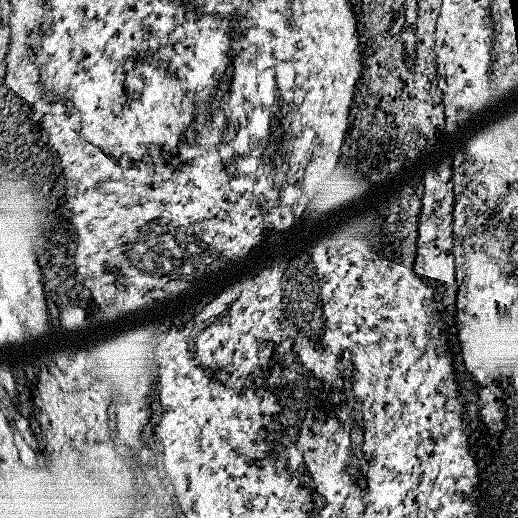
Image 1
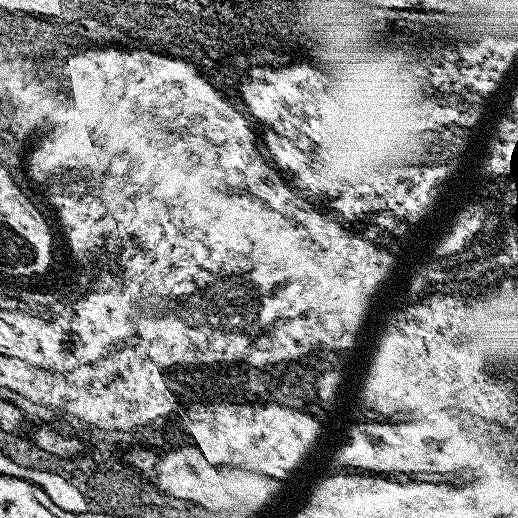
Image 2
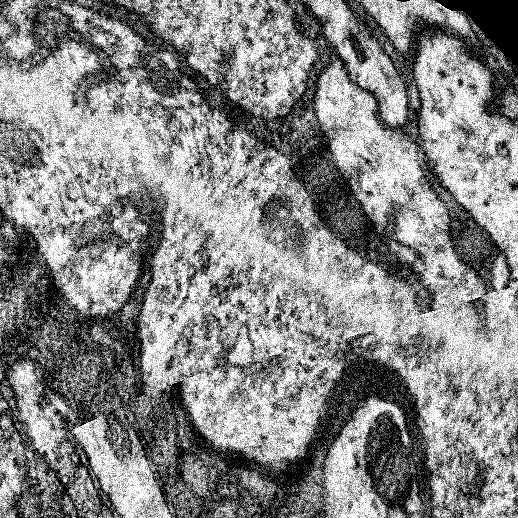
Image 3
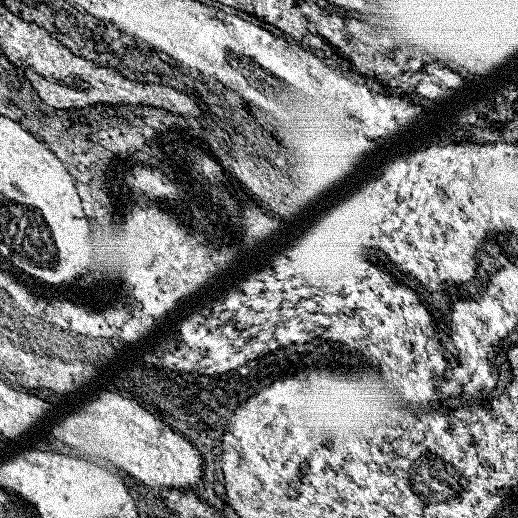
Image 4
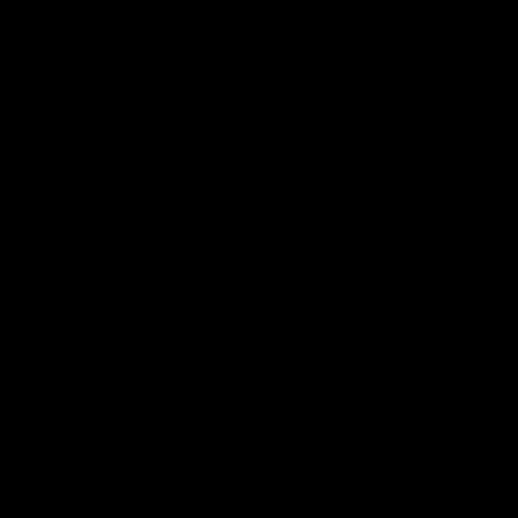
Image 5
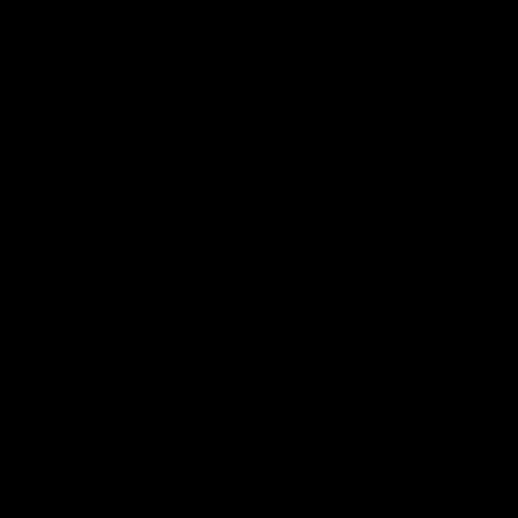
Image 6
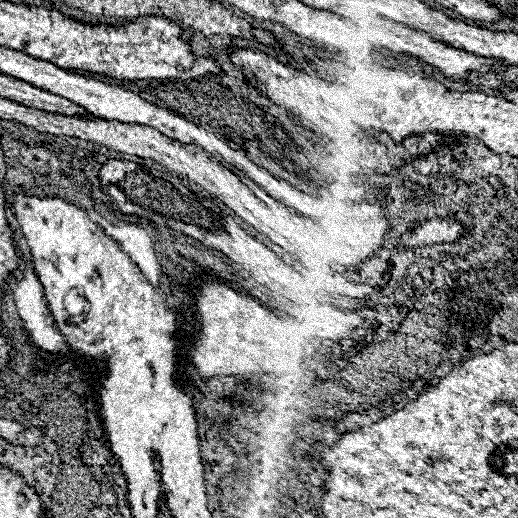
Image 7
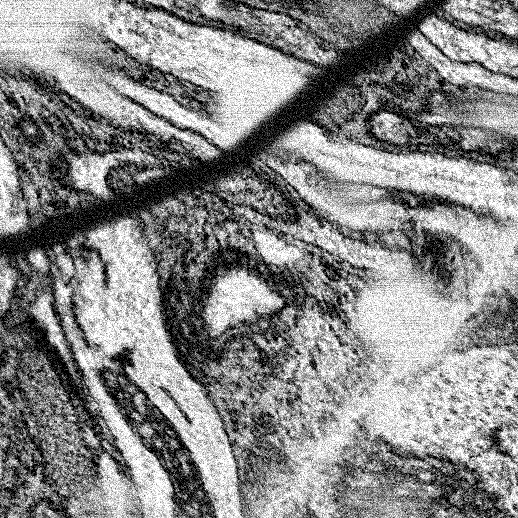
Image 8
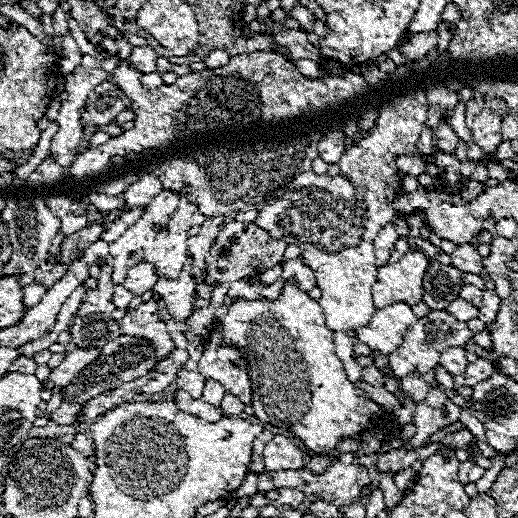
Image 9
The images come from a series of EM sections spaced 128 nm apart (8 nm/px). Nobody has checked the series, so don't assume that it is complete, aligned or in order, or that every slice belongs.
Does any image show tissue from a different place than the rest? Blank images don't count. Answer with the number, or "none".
9

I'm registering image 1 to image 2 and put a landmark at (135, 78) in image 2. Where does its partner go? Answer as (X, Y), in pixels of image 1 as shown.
(316, 100)

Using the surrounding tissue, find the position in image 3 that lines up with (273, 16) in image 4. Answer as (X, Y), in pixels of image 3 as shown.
(62, 449)

